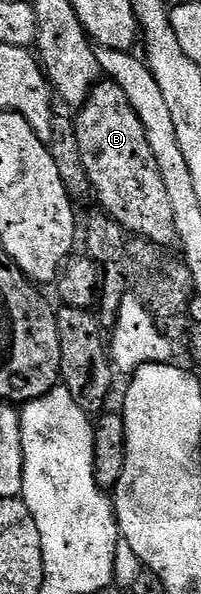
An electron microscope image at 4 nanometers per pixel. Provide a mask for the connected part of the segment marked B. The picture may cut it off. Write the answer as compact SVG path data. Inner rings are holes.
M108 80L98 82L89 93L89 99L76 111L75 117L79 156L83 156L83 168L89 177L92 193L97 193L97 198L101 201L98 202L100 209L110 214L130 235L146 238L166 248L172 247L177 229L175 216L171 212L171 199L167 197L163 176L159 176L155 152L151 152L151 144L147 144L147 132L143 132L143 124L139 116L135 116L135 108L131 108L131 100L127 100L123 88Z

